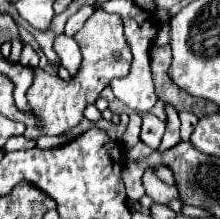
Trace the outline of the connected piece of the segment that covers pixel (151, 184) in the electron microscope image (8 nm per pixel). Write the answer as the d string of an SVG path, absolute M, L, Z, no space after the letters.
M153 169L145 171L145 175L143 175L143 185L145 185L147 195L149 195L155 203L171 203L171 201L177 201L177 199L181 201L177 187L175 187L175 185L171 187L171 185L163 183L161 179L157 179L157 177L153 175Z

